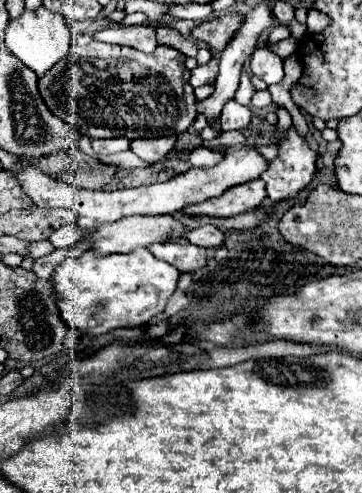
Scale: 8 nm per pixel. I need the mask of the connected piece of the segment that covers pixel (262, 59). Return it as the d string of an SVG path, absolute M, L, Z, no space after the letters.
M257 48L251 58L251 72L267 84L279 84L285 76L283 58L271 52L269 48Z

